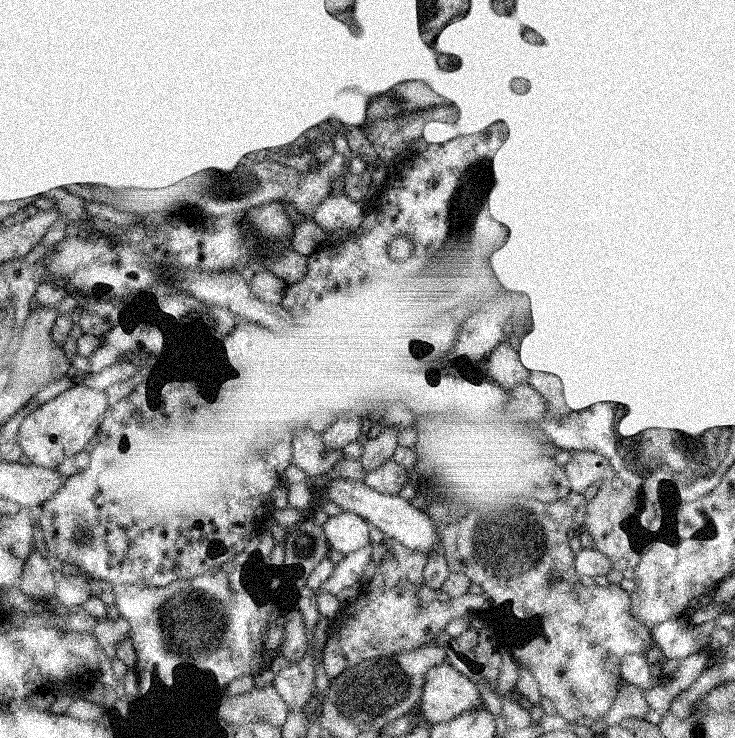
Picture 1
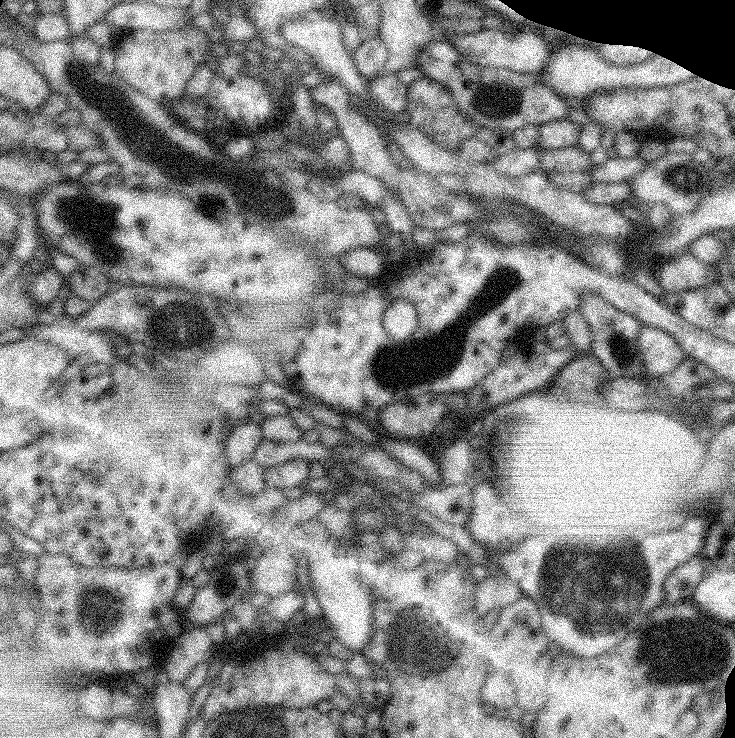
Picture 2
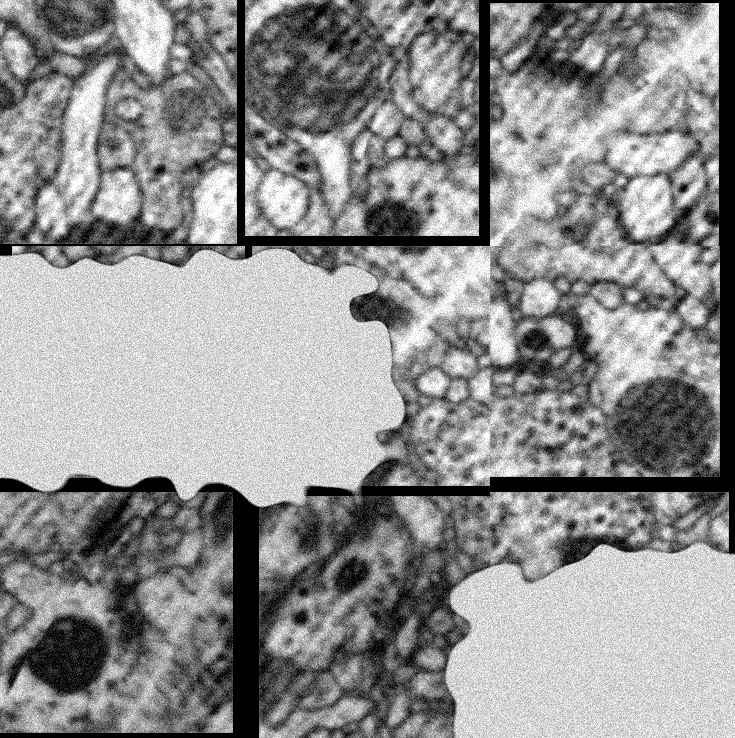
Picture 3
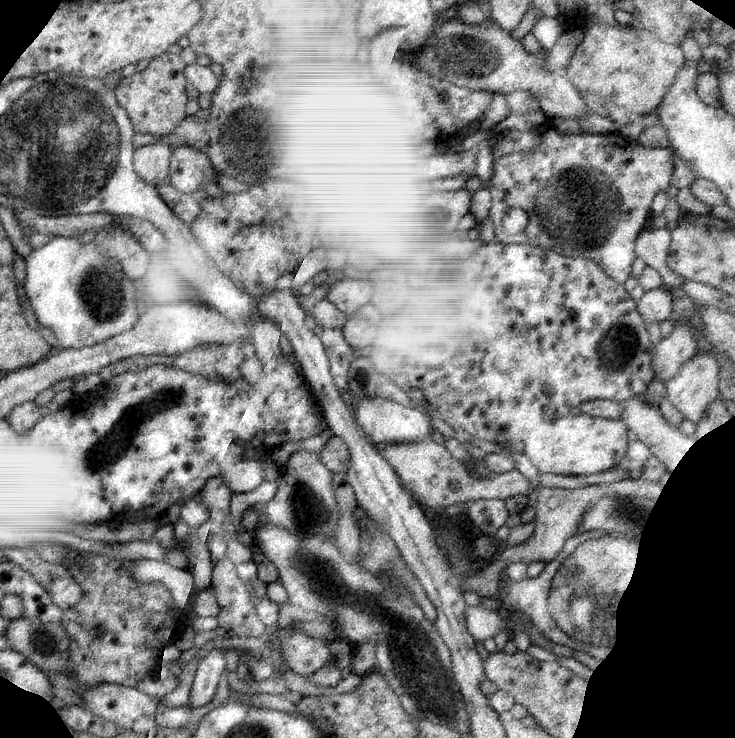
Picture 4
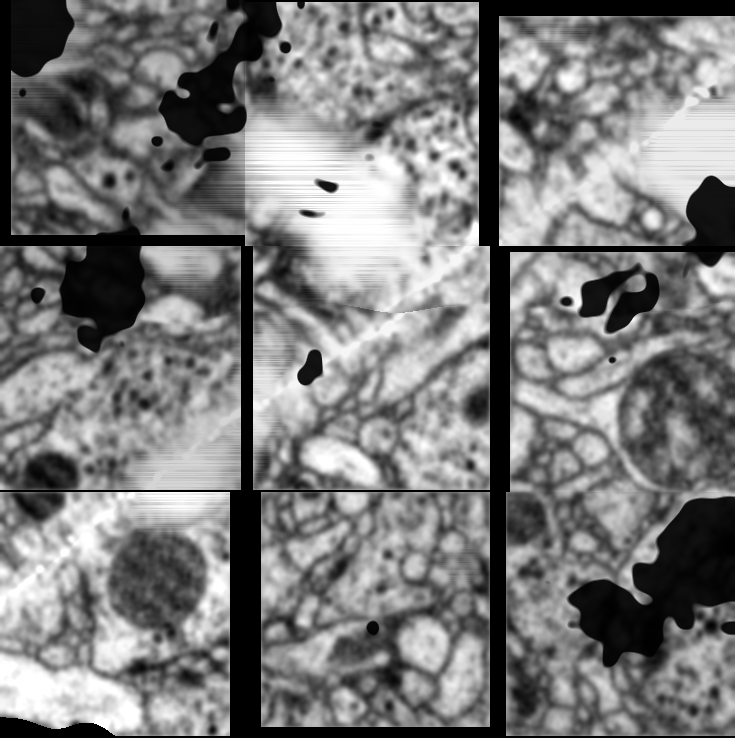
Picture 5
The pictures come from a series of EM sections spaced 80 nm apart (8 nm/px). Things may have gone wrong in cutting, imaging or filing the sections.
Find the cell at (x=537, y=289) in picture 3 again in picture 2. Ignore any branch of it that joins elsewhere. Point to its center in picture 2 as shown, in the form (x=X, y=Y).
(x=274, y=573)

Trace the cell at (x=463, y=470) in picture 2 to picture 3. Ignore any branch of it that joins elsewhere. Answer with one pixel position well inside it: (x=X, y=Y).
(x=316, y=227)

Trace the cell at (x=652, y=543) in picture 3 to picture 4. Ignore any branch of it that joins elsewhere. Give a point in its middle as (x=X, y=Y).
(x=654, y=305)

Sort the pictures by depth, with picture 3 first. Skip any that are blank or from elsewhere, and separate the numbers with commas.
3, 5, 4, 1, 2

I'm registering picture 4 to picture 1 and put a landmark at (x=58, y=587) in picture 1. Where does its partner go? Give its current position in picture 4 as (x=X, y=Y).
(x=670, y=314)

